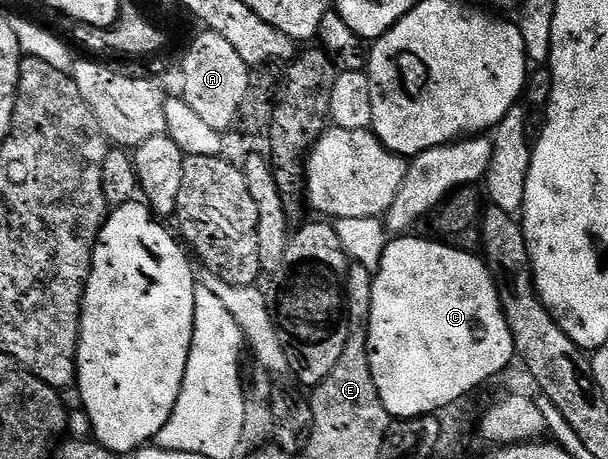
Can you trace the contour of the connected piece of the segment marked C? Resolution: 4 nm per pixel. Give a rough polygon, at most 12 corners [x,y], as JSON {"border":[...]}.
{"border":[[396,237],[368,356],[393,420],[517,358],[479,254]]}

